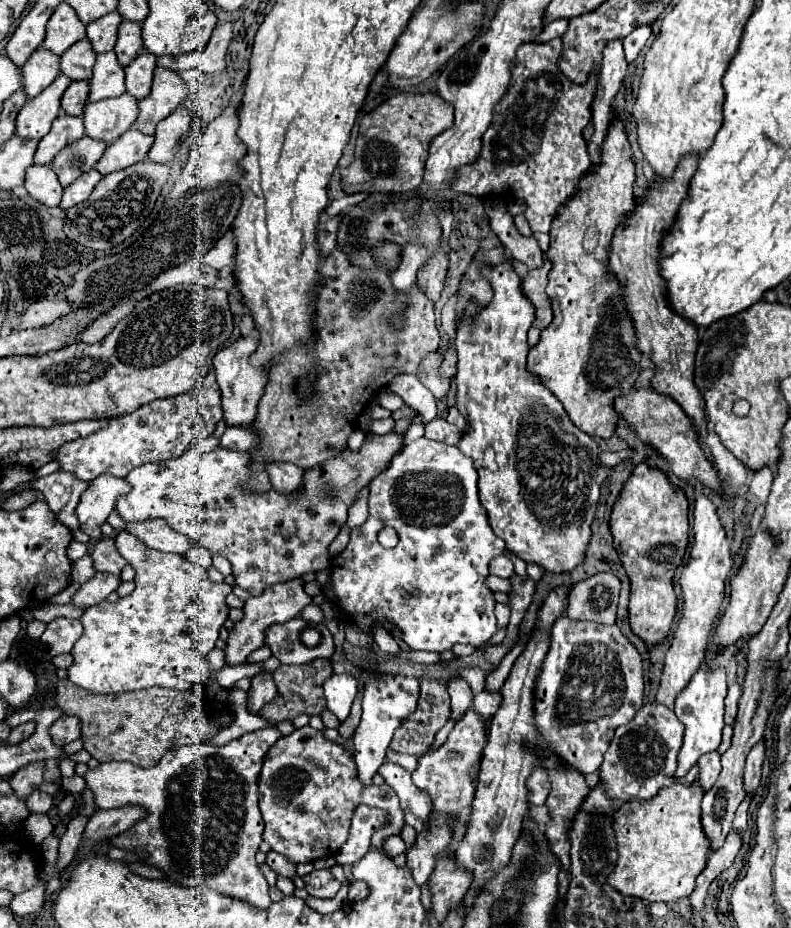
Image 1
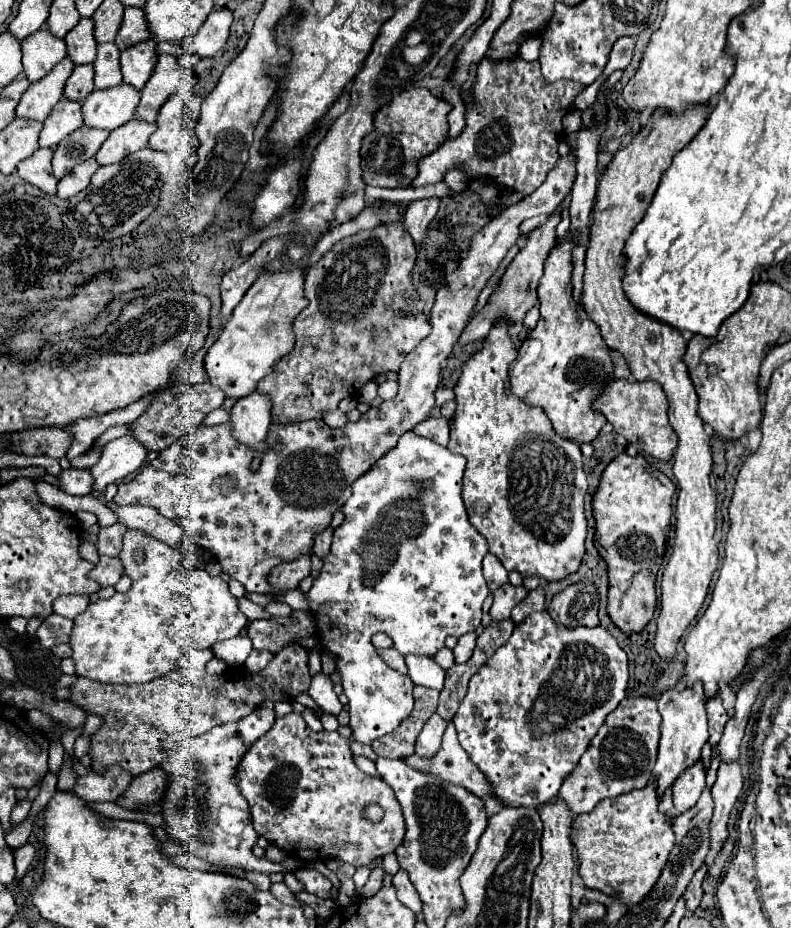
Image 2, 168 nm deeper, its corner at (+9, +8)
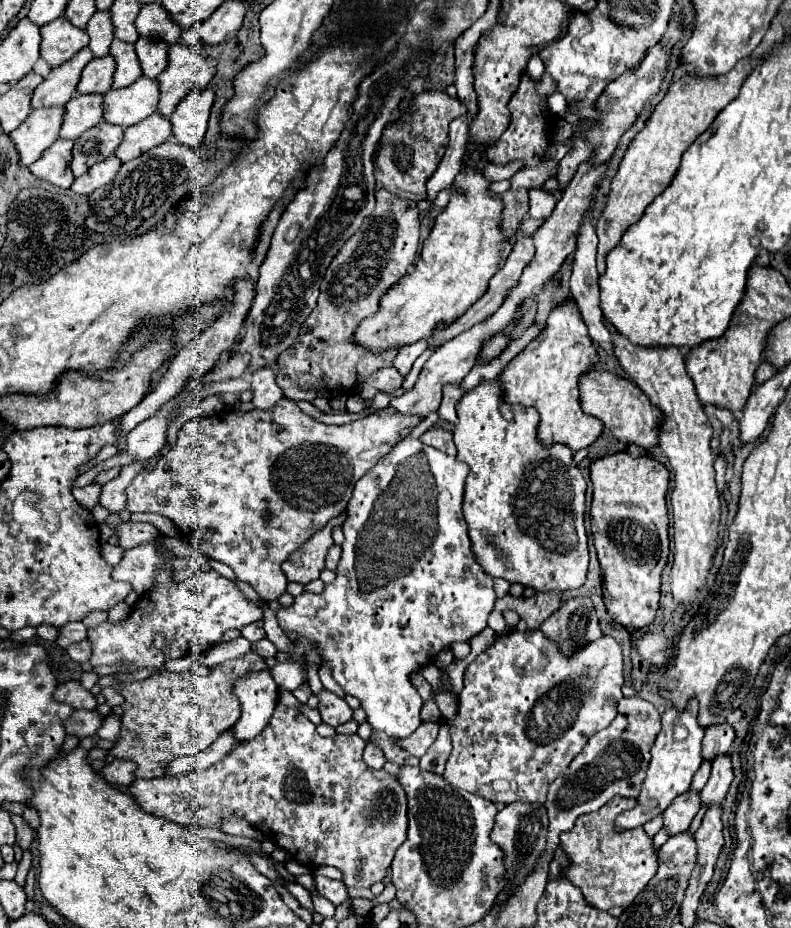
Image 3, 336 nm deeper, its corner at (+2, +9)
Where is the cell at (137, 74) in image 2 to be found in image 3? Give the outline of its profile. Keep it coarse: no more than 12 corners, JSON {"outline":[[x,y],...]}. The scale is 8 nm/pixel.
{"outline":[[140,38],[136,54],[148,78],[168,62],[168,44]]}

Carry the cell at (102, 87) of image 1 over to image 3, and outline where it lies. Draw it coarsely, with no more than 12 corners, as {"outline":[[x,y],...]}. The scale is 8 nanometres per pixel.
{"outline":[[114,38],[112,88],[126,88],[142,76],[134,44]]}

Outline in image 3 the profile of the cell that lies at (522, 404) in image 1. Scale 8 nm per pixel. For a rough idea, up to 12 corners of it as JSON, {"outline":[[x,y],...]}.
{"outline":[[458,402],[476,562],[536,592],[586,582],[586,480],[538,412]]}

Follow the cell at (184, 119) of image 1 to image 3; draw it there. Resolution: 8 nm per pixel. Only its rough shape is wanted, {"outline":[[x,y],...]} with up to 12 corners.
{"outline":[[194,90],[170,118],[176,142],[198,148],[216,92]]}

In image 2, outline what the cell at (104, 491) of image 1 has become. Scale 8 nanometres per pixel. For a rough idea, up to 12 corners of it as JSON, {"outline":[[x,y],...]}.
{"outline":[[133,437],[103,447],[91,469],[93,493],[101,495],[137,471],[147,449]]}

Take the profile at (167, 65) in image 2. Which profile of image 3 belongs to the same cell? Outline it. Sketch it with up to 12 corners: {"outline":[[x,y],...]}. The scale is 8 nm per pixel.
{"outline":[[168,48],[158,76],[158,112],[170,118],[184,94],[206,88],[216,68],[190,50]]}

